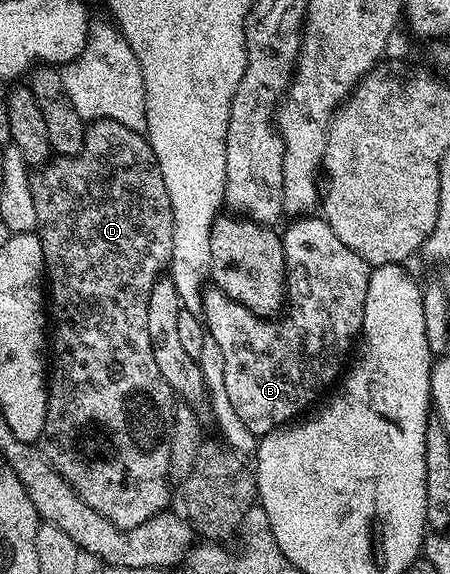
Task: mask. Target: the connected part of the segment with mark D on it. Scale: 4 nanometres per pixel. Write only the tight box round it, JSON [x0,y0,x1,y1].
[32,118,174,530]

